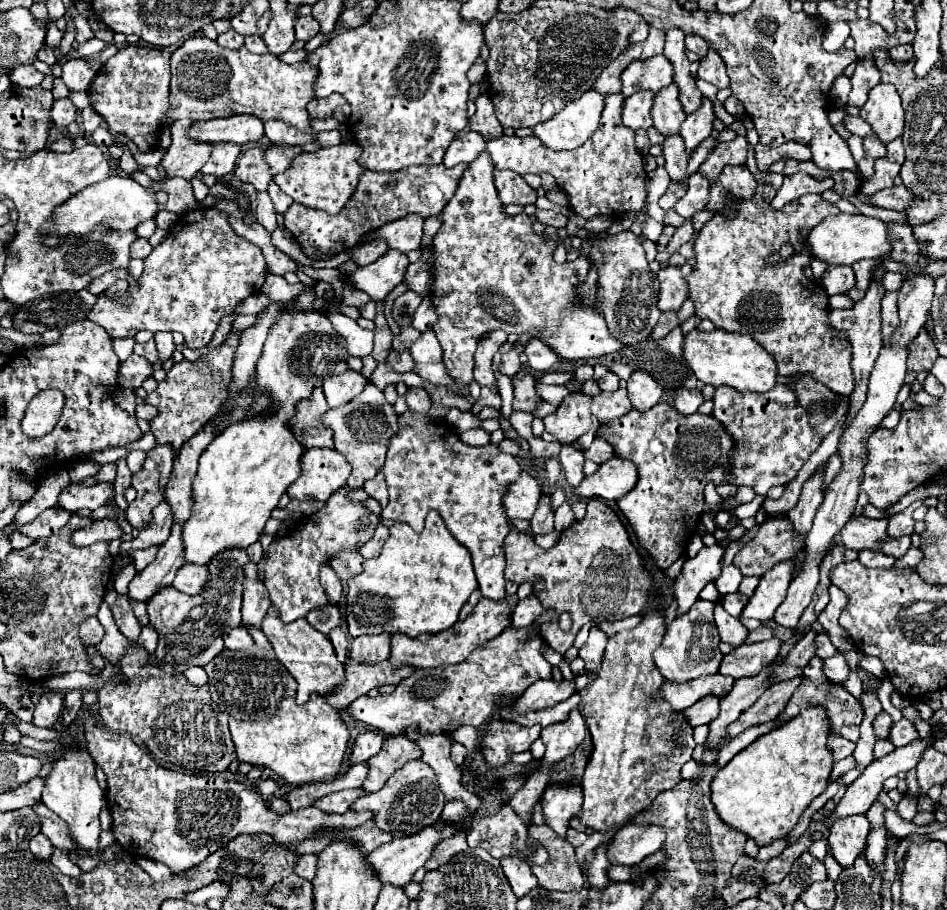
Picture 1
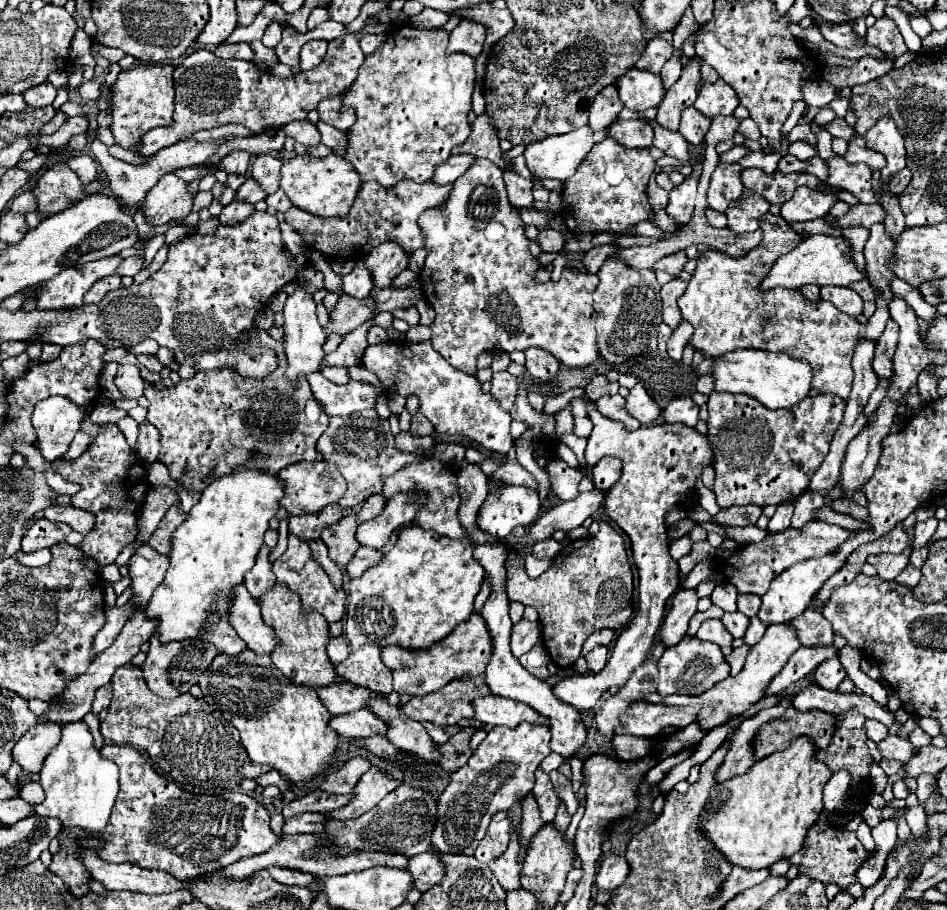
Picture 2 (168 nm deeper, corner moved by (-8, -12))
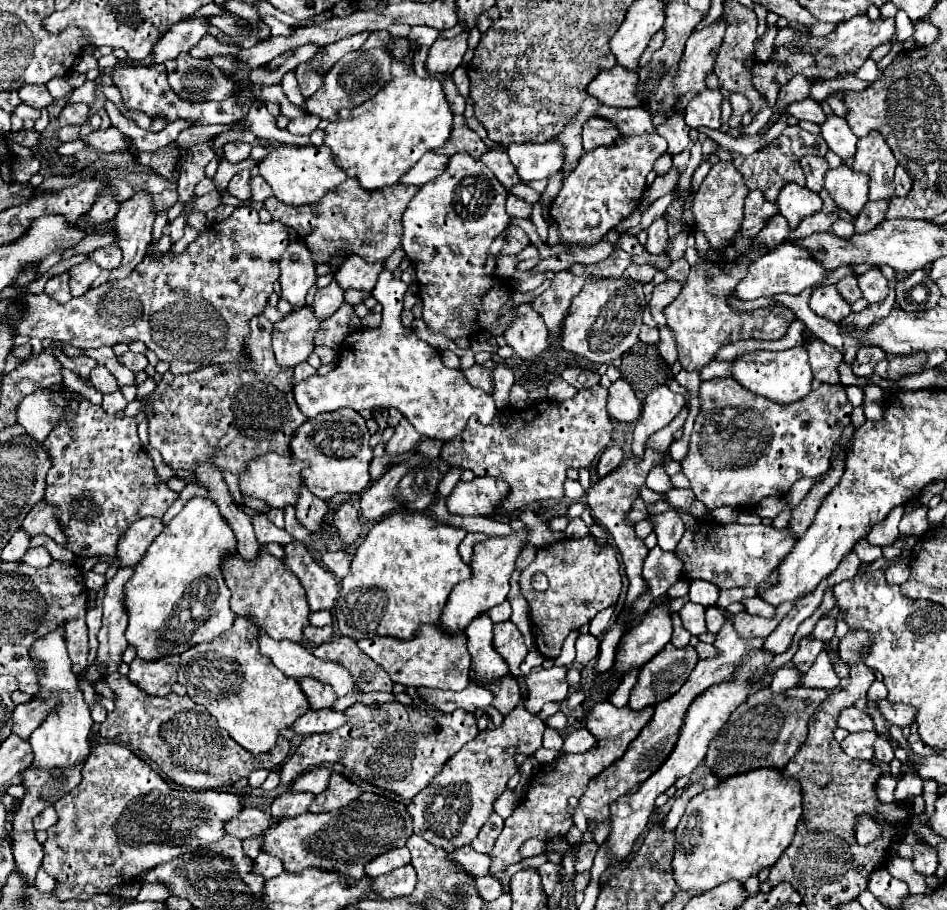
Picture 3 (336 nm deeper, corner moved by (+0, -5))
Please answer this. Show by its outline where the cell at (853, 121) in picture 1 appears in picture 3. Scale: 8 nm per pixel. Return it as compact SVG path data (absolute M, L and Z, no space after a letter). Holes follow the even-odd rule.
M803 99L803 101L797 101L797 103L791 103L787 107L787 113L791 113L793 117L797 119L805 119L805 121L813 121L817 125L825 123L827 115L823 113L821 105L815 101L815 99Z

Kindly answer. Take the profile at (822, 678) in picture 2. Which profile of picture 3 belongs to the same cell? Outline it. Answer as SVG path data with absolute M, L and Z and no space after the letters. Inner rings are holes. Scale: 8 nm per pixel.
M803 637L801 643L799 643L799 649L797 649L795 657L793 657L795 669L807 673L807 671L811 669L811 665L815 663L817 655L819 655L823 649L825 649L825 643L815 641L815 639L811 639L811 637Z

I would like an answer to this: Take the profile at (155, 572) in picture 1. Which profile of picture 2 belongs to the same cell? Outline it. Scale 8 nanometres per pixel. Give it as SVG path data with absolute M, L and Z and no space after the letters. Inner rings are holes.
M137 610L137 614L133 614L133 616L129 618L129 622L121 628L121 632L119 632L117 640L113 642L113 646L109 646L107 650L103 650L103 652L91 662L89 670L87 670L85 674L81 674L81 678L75 678L69 686L65 686L65 690L63 690L61 694L53 696L51 702L49 702L49 710L47 710L43 716L39 716L39 720L55 722L55 724L61 724L61 726L65 726L65 724L69 724L69 722L83 720L83 716L91 710L91 704L93 704L93 700L95 700L95 692L111 680L113 672L115 672L119 666L129 664L131 658L133 658L135 654L139 654L141 644L149 642L149 638L151 638L151 634L155 632L155 628L157 628L157 622L155 622L155 620L151 622L149 618L145 618L145 612L143 612L143 610Z

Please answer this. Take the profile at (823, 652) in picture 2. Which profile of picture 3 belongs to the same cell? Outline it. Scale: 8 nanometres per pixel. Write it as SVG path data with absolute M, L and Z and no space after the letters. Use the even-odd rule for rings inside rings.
M821 617L811 633L813 639L819 639L819 641L831 641L835 635L835 619L833 617Z

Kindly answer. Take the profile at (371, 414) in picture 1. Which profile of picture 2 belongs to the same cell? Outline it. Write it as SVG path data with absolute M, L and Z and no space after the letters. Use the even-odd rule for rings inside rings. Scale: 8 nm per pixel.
M375 408L345 416L345 418L329 418L327 430L321 434L317 442L317 452L325 462L337 466L341 476L347 482L345 494L337 500L343 508L359 508L371 494L379 494L383 488L383 478L401 470L409 462L417 462L419 456L399 452L395 448L395 438L389 430L389 420L381 420Z

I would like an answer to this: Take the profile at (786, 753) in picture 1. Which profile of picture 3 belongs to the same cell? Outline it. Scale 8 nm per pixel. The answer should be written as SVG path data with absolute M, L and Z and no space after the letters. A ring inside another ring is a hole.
M761 767L761 769L753 769L753 771L747 771L747 773L739 773L739 775L731 775L729 779L721 779L721 783L715 787L715 789L707 789L699 795L695 795L689 803L687 803L687 811L685 815L681 817L679 825L677 825L677 839L675 839L675 857L673 857L673 875L675 875L675 881L677 885L683 889L683 891L709 891L713 887L717 887L719 883L725 883L729 879L737 879L741 883L745 883L753 873L759 873L763 867L767 865L775 865L775 861L781 857L781 853L791 845L791 839L795 835L795 829L797 829L797 821L801 817L801 811L803 811L803 791L801 791L801 783L793 777L783 777L783 771L781 769L775 769L775 767Z

